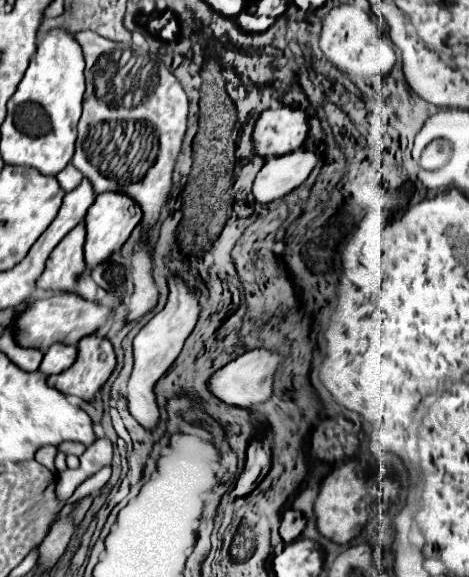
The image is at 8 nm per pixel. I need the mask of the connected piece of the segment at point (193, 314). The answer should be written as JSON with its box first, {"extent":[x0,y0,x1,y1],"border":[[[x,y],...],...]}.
{"extent":[126,273,200,429],"border":[[[172,273],[168,277],[168,289],[170,289],[170,293],[168,293],[166,307],[160,313],[156,313],[134,337],[134,369],[132,369],[132,375],[126,385],[128,409],[134,415],[134,419],[148,429],[156,427],[156,423],[158,423],[158,405],[154,401],[152,387],[174,363],[174,359],[178,357],[186,337],[192,333],[192,329],[198,321],[198,315],[200,315],[200,303],[196,299],[196,293],[182,279],[180,273]]]}

